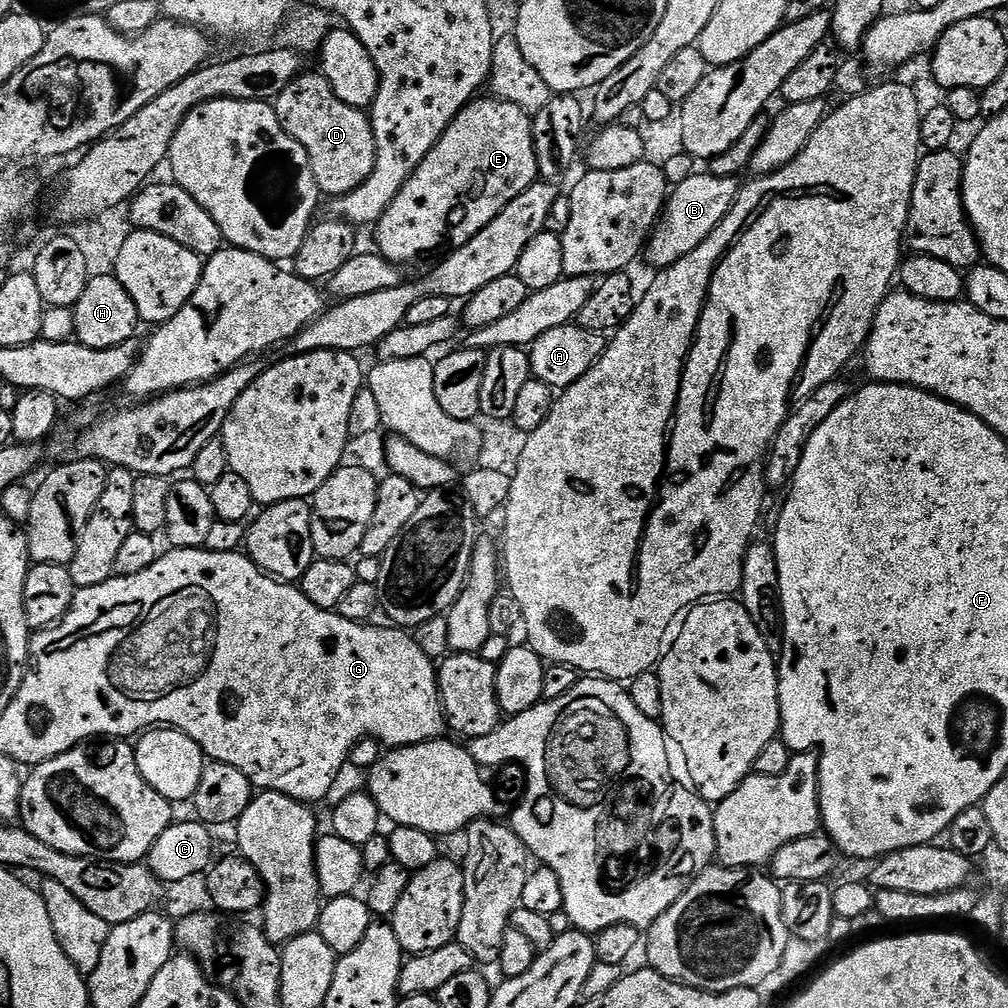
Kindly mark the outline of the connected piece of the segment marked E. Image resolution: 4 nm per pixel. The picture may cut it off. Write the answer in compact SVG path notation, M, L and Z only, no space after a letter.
M473 99L453 118L450 126L446 126L442 138L430 150L430 154L422 158L418 170L414 170L402 190L398 190L394 202L390 202L382 218L376 221L376 247L379 255L386 257L391 264L407 266L431 252L443 253L445 249L466 246L466 242L470 242L478 230L490 226L490 222L494 222L494 218L498 218L498 214L502 214L502 210L506 210L506 206L510 206L510 202L514 202L522 190L537 183L532 116L505 100L480 99Z

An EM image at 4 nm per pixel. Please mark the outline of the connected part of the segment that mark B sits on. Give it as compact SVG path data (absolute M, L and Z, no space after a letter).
M695 172L690 178L675 185L665 201L664 211L642 254L647 264L663 270L680 261L715 230L731 210L741 190L737 177L718 177L709 172Z

